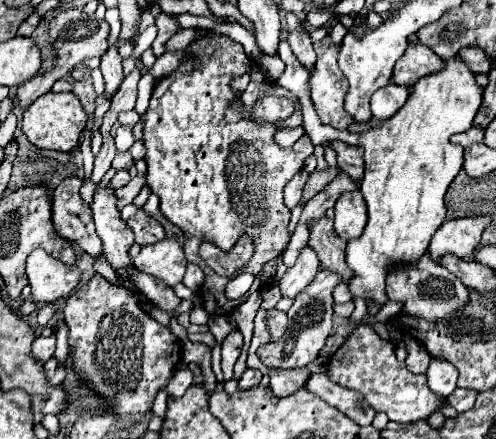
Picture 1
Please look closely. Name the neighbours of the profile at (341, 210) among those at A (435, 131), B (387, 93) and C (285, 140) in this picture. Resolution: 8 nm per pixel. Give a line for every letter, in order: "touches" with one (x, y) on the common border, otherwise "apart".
A: touches (367, 215)
B: apart
C: apart

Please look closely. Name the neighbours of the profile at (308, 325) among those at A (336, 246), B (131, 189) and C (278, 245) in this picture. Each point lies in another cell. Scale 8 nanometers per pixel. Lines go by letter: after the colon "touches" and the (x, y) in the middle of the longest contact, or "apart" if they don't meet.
A: touches (332, 271)
B: apart
C: apart

